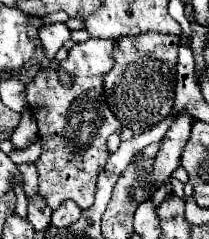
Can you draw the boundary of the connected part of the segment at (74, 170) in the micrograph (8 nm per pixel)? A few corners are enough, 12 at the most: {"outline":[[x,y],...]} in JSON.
{"outline":[[114,40],[74,44],[26,86],[52,210],[92,206],[122,128],[102,96]]}

